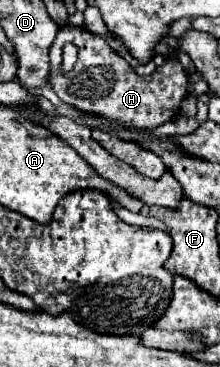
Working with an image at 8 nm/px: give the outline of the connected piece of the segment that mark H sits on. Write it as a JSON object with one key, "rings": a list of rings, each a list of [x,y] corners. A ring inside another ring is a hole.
{"rings":[[[63,26],[49,50],[51,58],[51,86],[57,92],[57,96],[69,104],[71,108],[83,112],[83,114],[95,114],[103,116],[111,122],[117,122],[127,128],[155,128],[169,120],[173,120],[179,114],[181,100],[187,96],[187,74],[173,56],[171,60],[165,60],[161,68],[157,68],[151,76],[137,76],[133,68],[109,48],[109,44],[83,28],[71,28]],[[65,42],[71,42],[79,50],[77,64],[71,72],[63,72],[63,46]]]}

